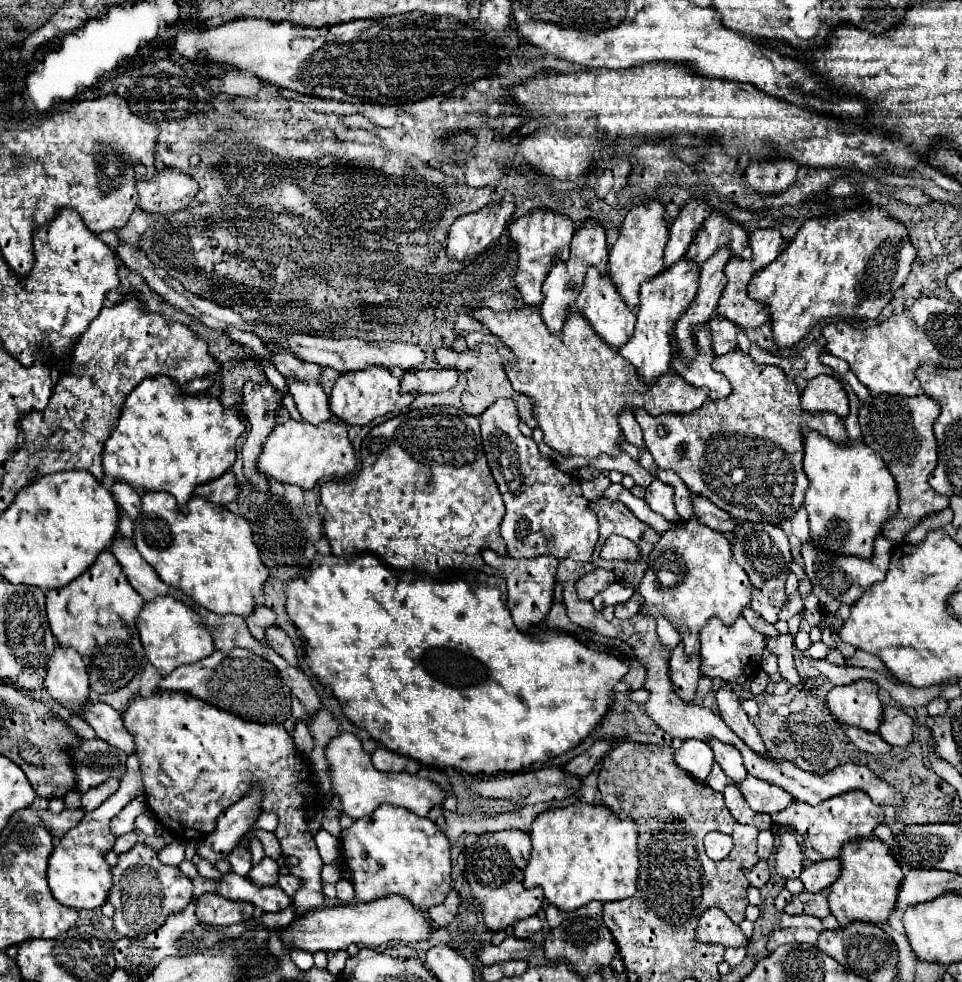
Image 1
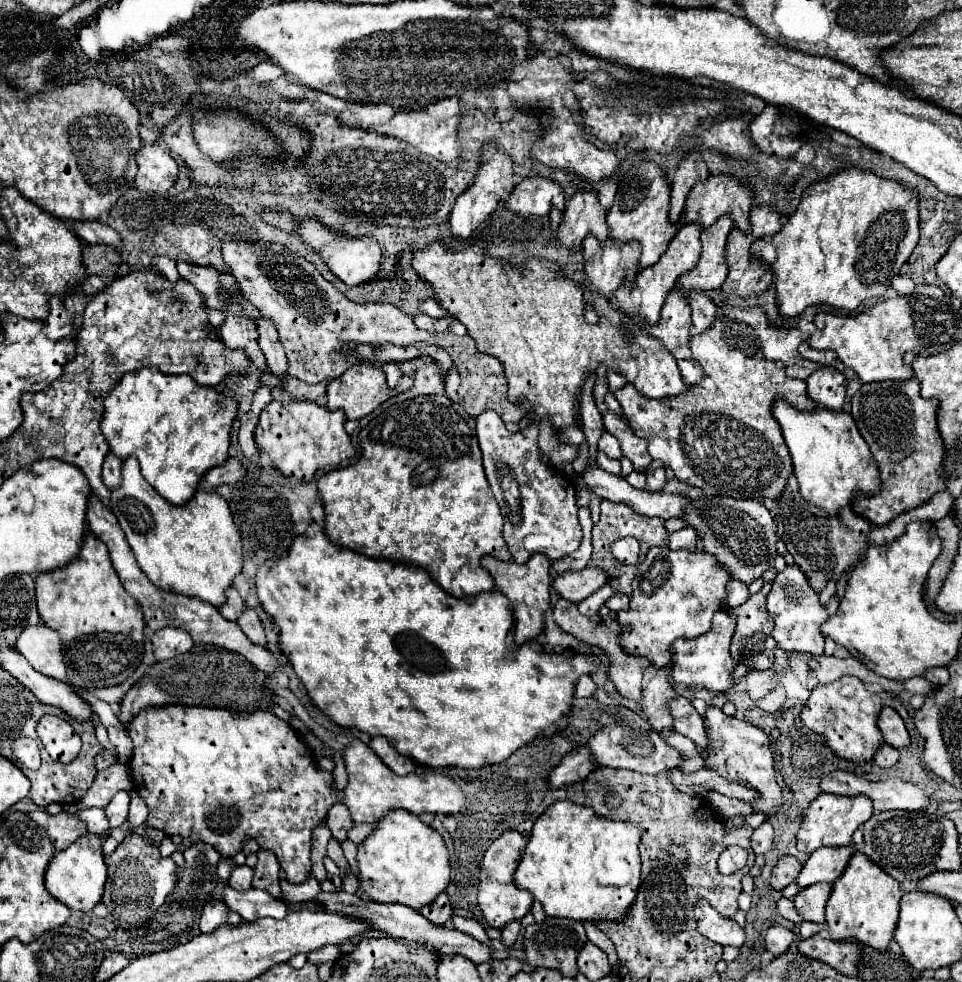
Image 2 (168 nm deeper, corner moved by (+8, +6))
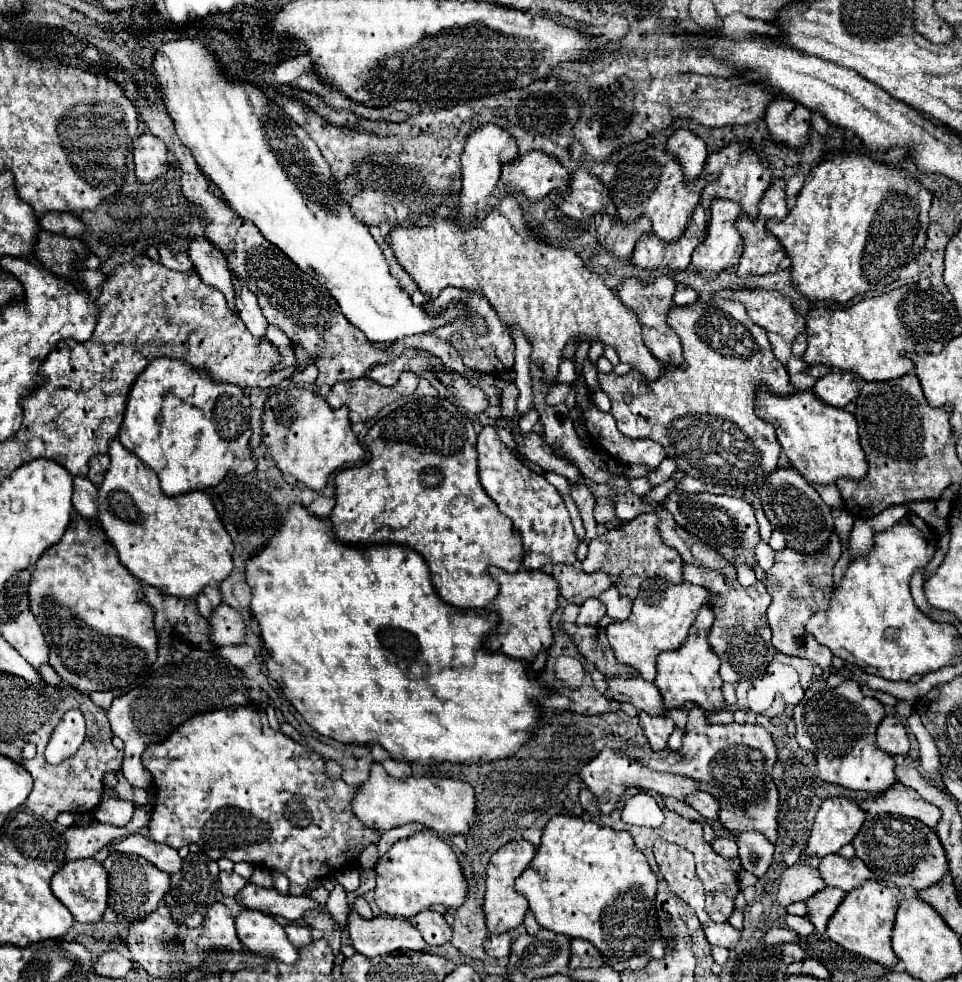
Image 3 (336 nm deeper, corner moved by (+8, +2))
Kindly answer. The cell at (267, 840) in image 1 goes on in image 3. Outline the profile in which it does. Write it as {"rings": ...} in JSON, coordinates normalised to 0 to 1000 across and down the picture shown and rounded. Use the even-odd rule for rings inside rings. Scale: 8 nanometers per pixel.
{"rings":[[[257,900],[244,914],[251,923],[273,927],[282,933],[294,933],[298,937],[311,937],[325,927],[342,931],[338,921],[332,921],[321,912],[292,912],[286,904],[273,904],[267,900]]]}

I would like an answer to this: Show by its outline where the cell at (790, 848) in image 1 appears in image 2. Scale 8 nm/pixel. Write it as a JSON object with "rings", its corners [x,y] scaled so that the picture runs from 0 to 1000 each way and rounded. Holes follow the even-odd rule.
{"rings":[[[814,872],[814,874],[808,878],[806,886],[804,886],[801,902],[804,902],[806,906],[814,906],[816,902],[820,902],[820,900],[824,900],[824,898],[828,896],[833,884],[835,884],[835,882],[833,882],[824,872]]]}

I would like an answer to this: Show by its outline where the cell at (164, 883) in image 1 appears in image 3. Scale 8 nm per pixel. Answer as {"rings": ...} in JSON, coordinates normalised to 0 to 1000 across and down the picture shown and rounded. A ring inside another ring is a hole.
{"rings":[[[113,870],[107,882],[113,888],[113,925],[120,927],[120,931],[124,931],[134,943],[161,929],[178,902],[176,890],[169,890],[169,886],[140,870]]]}

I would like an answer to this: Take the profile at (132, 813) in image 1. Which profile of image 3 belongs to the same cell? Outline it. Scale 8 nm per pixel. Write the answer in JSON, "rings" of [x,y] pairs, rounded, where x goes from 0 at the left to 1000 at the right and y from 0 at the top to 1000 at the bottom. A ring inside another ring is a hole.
{"rings":[[[120,813],[115,817],[103,819],[103,825],[99,825],[99,835],[107,839],[117,839],[117,841],[130,841],[136,831],[138,831],[138,819],[126,813]]]}

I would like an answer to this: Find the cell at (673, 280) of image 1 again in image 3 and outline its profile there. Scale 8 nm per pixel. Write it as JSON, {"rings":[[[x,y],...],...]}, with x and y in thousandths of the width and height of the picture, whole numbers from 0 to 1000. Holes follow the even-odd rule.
{"rings":[[[727,210],[718,220],[718,230],[714,230],[714,234],[710,236],[710,242],[706,242],[706,246],[698,246],[698,251],[685,246],[681,238],[666,242],[656,261],[656,269],[666,275],[693,273],[700,279],[714,275],[720,255],[733,242],[735,222],[737,222],[737,216],[731,214],[731,210]]]}

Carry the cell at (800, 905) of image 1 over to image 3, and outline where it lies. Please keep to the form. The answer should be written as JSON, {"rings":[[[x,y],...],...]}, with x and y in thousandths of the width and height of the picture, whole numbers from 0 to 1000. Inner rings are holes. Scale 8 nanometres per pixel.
{"rings":[[[858,904],[839,916],[839,937],[849,945],[849,949],[858,949],[860,937],[866,933],[876,912],[878,908],[872,904]]]}

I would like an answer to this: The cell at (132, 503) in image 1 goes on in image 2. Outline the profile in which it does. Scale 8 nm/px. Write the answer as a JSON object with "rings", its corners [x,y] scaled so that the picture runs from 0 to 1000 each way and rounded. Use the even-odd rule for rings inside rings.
{"rings":[[[111,462],[109,470],[107,470],[105,487],[107,487],[107,493],[117,499],[126,489],[126,466],[120,466],[117,462]]]}

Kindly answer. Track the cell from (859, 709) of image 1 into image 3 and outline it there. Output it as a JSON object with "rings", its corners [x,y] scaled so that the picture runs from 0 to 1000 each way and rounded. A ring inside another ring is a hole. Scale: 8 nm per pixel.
{"rings":[[[878,692],[868,701],[862,701],[858,695],[845,695],[839,703],[835,713],[826,719],[824,733],[828,737],[828,756],[833,762],[843,764],[849,770],[849,790],[856,792],[858,796],[868,796],[874,798],[883,804],[897,804],[897,807],[912,807],[916,809],[918,804],[924,804],[926,798],[932,796],[928,788],[928,770],[920,768],[912,758],[910,758],[910,743],[920,729],[920,721],[912,711],[903,711],[895,705],[893,695],[889,692]]]}

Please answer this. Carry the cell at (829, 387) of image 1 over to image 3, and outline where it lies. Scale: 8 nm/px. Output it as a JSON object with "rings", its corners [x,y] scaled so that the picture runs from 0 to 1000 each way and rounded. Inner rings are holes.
{"rings":[[[862,379],[860,383],[851,385],[845,393],[845,401],[868,415],[878,415],[893,397],[893,387],[887,379]]]}

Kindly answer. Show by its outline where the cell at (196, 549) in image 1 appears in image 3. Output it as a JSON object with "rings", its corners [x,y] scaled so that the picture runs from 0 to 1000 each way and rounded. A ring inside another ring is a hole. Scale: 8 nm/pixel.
{"rings":[[[124,448],[115,450],[113,466],[115,475],[109,483],[107,493],[103,495],[103,532],[115,554],[122,558],[122,566],[134,580],[134,585],[144,589],[149,595],[165,599],[174,607],[196,611],[209,605],[213,597],[232,593],[242,580],[244,556],[240,544],[228,530],[219,505],[213,501],[199,501],[186,507],[174,507],[167,501],[161,483],[153,475],[149,475],[149,470],[144,470],[140,462],[130,458]]]}

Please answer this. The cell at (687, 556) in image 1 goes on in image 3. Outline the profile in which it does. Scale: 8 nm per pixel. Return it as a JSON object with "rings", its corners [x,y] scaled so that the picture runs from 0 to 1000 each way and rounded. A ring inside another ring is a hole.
{"rings":[[[675,587],[668,591],[664,605],[658,613],[658,623],[652,631],[639,631],[631,637],[631,652],[639,662],[639,670],[646,676],[656,676],[664,682],[666,690],[673,695],[681,692],[683,686],[683,668],[691,662],[706,660],[731,617],[735,617],[737,601],[722,597],[718,593],[698,595],[687,587]]]}

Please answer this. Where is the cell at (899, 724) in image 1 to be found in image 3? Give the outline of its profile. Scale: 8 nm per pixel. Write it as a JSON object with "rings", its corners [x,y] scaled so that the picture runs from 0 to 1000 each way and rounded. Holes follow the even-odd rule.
{"rings":[[[920,729],[912,741],[912,760],[926,770],[943,768],[945,749],[932,729]]]}

